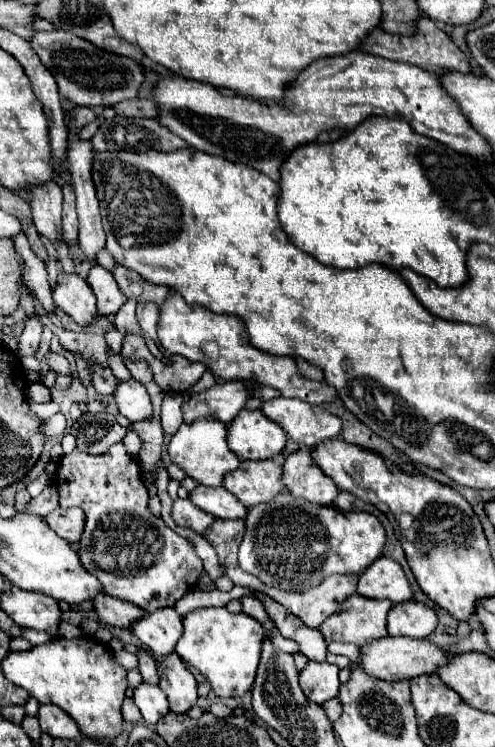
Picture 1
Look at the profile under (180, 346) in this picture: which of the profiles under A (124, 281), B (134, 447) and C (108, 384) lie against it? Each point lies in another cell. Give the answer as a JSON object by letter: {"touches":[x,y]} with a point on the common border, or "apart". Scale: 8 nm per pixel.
{"A":{"touches":[164,298]},"B":"apart","C":"apart"}

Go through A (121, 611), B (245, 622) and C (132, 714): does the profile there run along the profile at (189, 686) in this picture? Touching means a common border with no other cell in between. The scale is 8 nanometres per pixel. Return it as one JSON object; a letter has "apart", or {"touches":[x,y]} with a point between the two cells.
{"A":"apart","B":{"touches":[181,658]},"C":"apart"}

